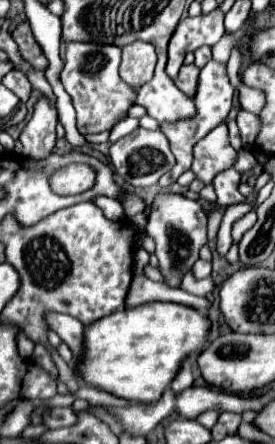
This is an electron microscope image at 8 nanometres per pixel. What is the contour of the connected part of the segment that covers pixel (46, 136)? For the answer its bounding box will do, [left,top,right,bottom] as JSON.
[21,95,57,161]

